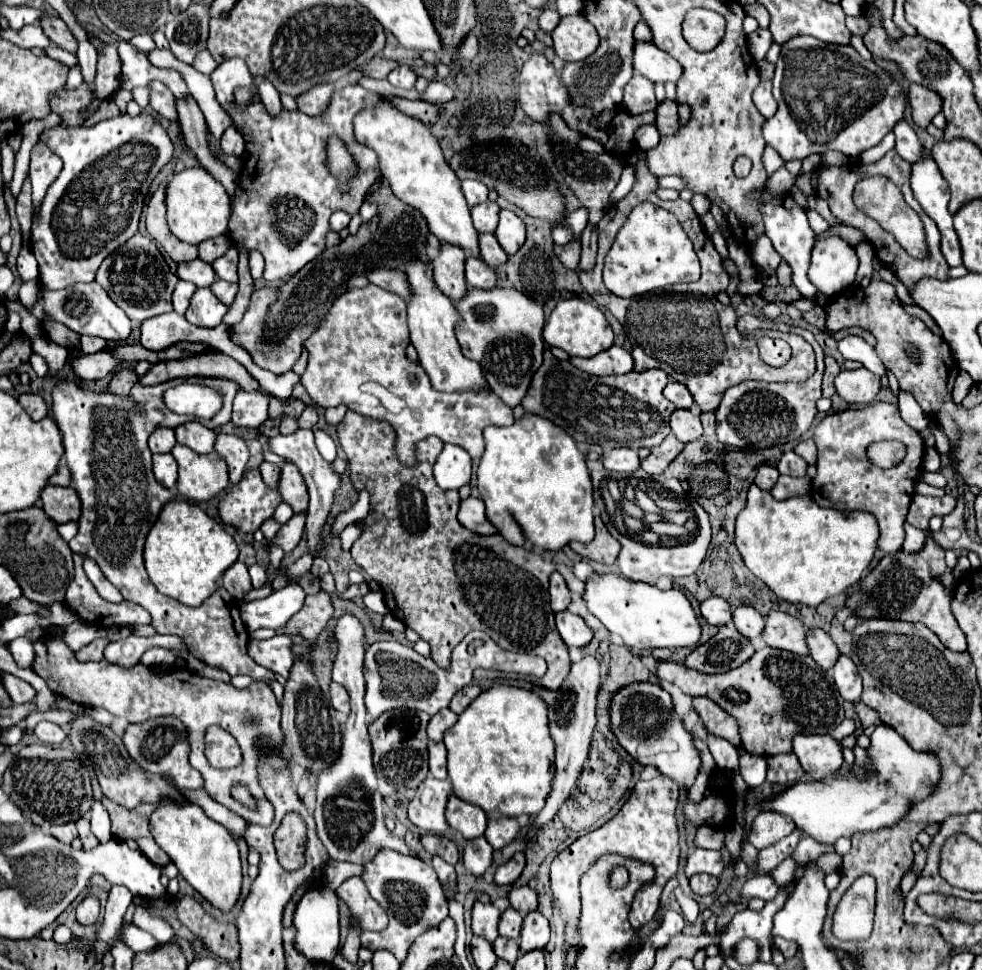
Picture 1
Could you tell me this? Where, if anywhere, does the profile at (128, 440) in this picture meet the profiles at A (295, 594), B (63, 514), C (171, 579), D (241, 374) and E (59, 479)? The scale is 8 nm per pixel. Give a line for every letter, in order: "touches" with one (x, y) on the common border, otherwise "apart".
A: touches (242, 620)
B: touches (79, 500)
C: touches (150, 579)
D: touches (158, 383)
E: touches (70, 471)

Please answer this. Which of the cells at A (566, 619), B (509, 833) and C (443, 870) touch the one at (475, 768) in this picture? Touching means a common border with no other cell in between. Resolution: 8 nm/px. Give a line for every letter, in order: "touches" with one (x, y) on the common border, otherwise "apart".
A: apart
B: touches (502, 815)
C: apart

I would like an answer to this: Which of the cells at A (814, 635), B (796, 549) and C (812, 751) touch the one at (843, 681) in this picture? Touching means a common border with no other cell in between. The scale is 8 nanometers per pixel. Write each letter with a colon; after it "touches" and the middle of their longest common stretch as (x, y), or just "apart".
A: touches (835, 662)
B: apart
C: apart

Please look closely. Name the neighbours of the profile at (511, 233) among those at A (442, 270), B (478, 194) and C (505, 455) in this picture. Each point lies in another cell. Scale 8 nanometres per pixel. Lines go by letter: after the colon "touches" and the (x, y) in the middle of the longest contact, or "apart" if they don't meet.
A: apart
B: apart
C: apart

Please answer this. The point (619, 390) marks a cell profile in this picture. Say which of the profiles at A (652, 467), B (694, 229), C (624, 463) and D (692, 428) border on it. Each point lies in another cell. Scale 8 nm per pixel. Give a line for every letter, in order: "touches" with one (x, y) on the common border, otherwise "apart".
A: touches (661, 442)
B: touches (653, 368)
C: touches (622, 446)
D: touches (669, 421)

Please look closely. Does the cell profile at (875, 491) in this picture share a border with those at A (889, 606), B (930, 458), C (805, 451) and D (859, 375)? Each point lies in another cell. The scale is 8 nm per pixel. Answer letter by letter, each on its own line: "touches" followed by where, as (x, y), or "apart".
A: touches (894, 553)
B: touches (922, 458)
C: touches (816, 448)
D: touches (860, 406)

